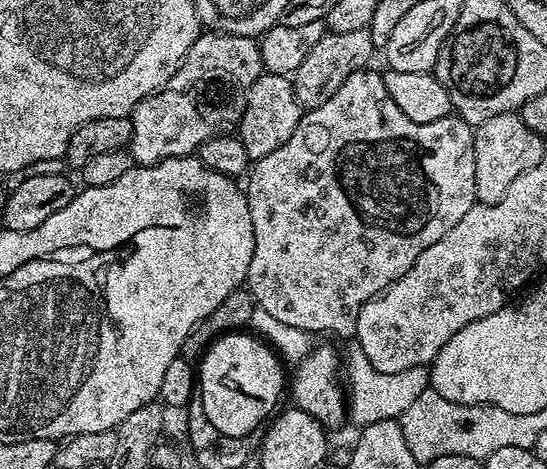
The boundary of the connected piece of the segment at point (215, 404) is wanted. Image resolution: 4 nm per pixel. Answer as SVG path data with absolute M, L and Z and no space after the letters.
M229 333L212 340L198 363L198 398L202 401L202 409L206 409L206 417L210 417L210 425L214 425L217 436L242 437L257 430L277 410L276 402L279 401L280 394L283 391L285 394L286 391L286 371L284 375L279 362L281 360L277 352L265 340L252 333Z

